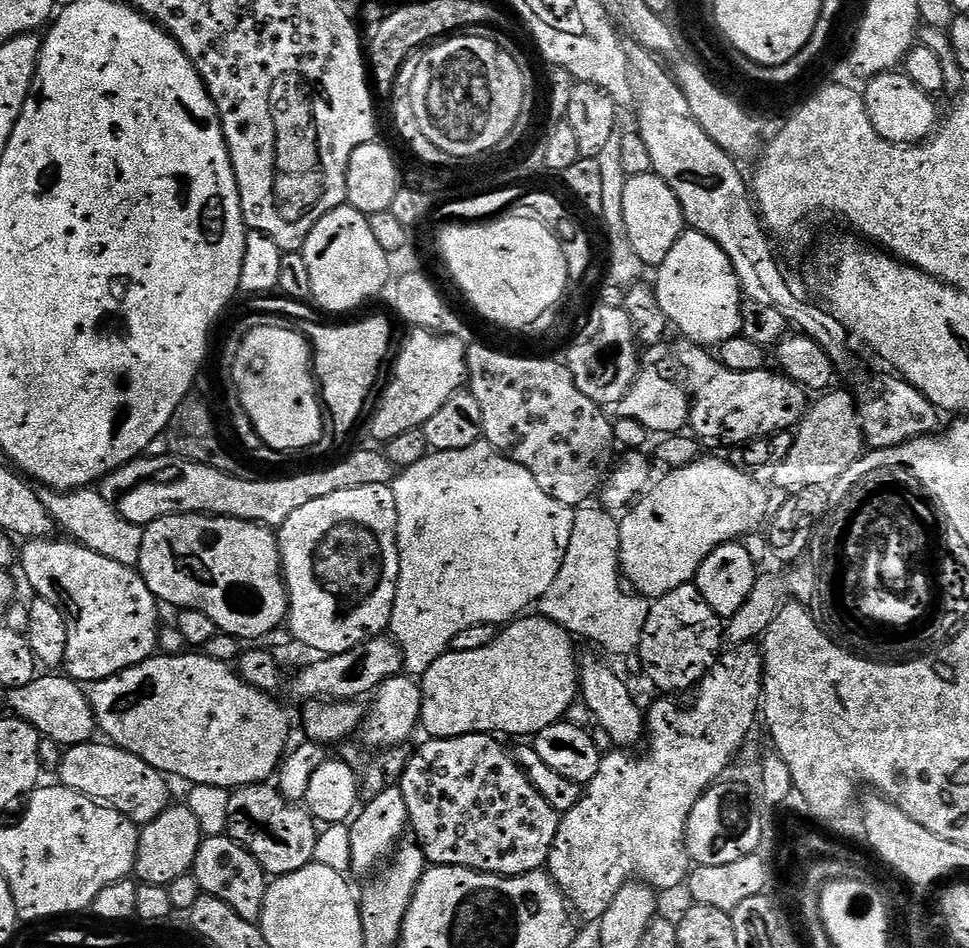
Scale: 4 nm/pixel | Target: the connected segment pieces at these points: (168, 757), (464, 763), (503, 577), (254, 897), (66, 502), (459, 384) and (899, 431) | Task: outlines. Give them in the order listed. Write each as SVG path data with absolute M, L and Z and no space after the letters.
M188 650L183 654L157 654L140 664L135 664L118 674L114 674L110 678L95 681L90 688L90 699L92 701L92 713L96 716L96 727L101 733L104 731L108 735L105 737L116 747L142 758L142 762L154 766L169 777L177 776L180 780L188 780L189 785L205 784L206 786L235 790L245 788L247 784L262 784L271 781L277 775L281 761L286 755L286 749L289 747L288 716L280 709L280 704L276 698L267 692L250 686L240 677L239 671L232 669L231 672L228 668L231 667L223 660L215 660L213 656L201 654L196 650Z
M471 732L465 736L442 738L441 740L428 738L425 741L421 748L417 747L413 751L409 764L398 781L402 798L406 798L406 814L408 815L410 832L416 835L413 836L415 843L419 844L421 850L424 851L425 861L432 866L449 864L459 868L472 868L475 872L489 872L495 876L521 876L527 872L541 871L548 863L552 843L558 834L561 813L554 811L550 802L546 802L546 798L542 798L542 794L538 794L538 790L534 790L530 778L526 778L526 774L521 770L520 763L517 762L515 755L511 751L507 752L499 744L501 741L495 735L487 732Z
M466 446L466 450L445 452L429 451L428 456L422 458L422 462L414 462L414 466L403 469L390 487L394 494L394 506L398 510L396 545L400 559L390 636L399 647L403 671L409 677L420 678L426 670L430 670L430 666L438 657L451 649L453 638L462 630L466 630L466 626L479 624L503 626L517 619L521 614L527 613L531 609L528 607L531 604L533 607L542 598L542 594L550 590L558 570L562 570L562 558L566 558L566 546L570 546L570 534L574 534L574 511L562 502L550 498L550 495L538 486L534 475L530 474L526 466L508 460L491 446Z
M226 834L205 836L198 846L190 874L198 878L198 886L203 895L218 898L218 902L226 902L226 906L246 918L246 922L259 924L270 880L260 863L241 844Z
M41 487L39 494L45 512L59 527L61 524L69 532L67 535L75 543L114 562L122 562L129 566L139 565L144 528L134 522L126 522L126 518L122 518L122 514L118 514L118 510L114 510L114 506L110 506L110 502L106 502L106 498L102 498L98 490L86 487L70 492L58 492Z
M425 328L409 333L396 356L396 365L384 388L380 409L372 416L372 436L379 442L387 442L398 434L406 434L406 430L423 429L425 422L445 404L446 398L461 391L469 379L468 349L463 339L441 336Z
M888 375L892 376L860 376L854 387L860 429L864 432L865 445L872 450L896 448L917 436L933 435L941 427L941 413L913 384L899 375Z

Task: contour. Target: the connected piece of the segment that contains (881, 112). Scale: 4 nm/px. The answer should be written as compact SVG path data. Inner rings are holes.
M893 70L871 77L862 88L864 105L870 114L870 122L882 138L892 144L919 144L928 139L937 127L936 104L931 95L923 92L903 71Z

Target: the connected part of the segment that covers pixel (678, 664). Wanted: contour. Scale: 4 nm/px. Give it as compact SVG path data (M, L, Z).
M695 583L678 586L678 590L670 590L670 594L653 599L648 609L646 618L646 630L642 630L642 642L638 659L644 663L644 672L652 679L656 688L661 688L661 693L676 694L672 692L684 692L695 689L700 681L708 675L721 655L722 647L726 640L726 632L722 627L721 617L702 598L702 594L696 588Z

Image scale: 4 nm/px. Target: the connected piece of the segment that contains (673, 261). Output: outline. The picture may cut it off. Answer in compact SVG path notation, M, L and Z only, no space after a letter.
M685 230L658 265L655 294L669 325L684 335L685 341L701 346L719 346L742 332L742 293L730 258L706 234Z

